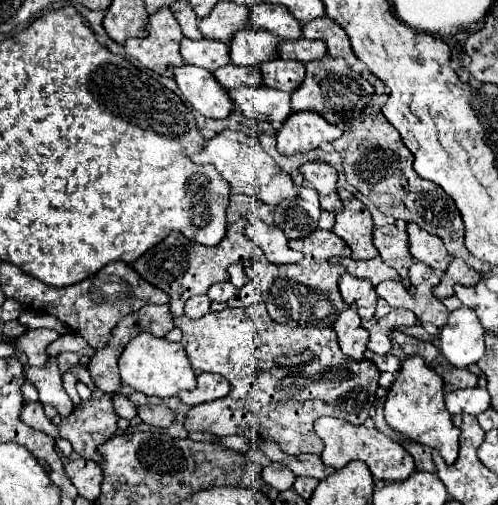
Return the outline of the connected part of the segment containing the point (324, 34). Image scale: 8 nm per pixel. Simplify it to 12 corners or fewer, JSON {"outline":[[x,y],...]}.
{"outline":[[329,17],[303,25],[303,37],[325,41],[331,57],[353,67],[347,33]]}

